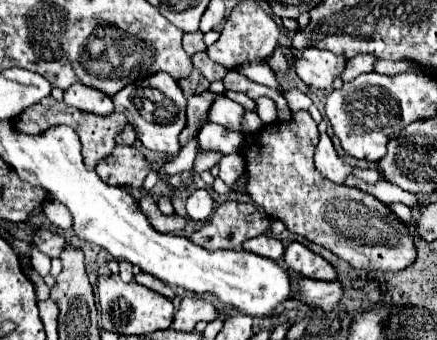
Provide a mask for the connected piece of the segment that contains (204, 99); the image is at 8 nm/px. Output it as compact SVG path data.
M195 93L187 99L187 127L181 133L181 145L189 141L189 137L197 131L199 123L207 123L207 111L215 99L215 93Z

